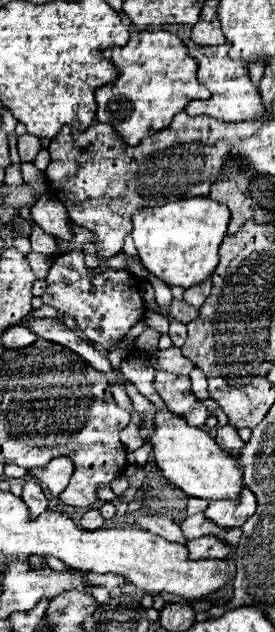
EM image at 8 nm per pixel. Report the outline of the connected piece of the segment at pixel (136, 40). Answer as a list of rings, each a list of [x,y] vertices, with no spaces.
[[[166,30],[136,32],[136,34],[132,34],[132,38],[128,40],[126,46],[106,50],[106,58],[116,66],[118,78],[110,84],[110,88],[96,88],[96,102],[98,102],[96,120],[110,124],[116,130],[116,134],[130,146],[136,146],[144,138],[166,128],[172,122],[174,114],[184,110],[190,100],[210,98],[208,88],[196,80],[196,68],[198,68],[196,60],[190,58],[182,40],[176,34],[170,34]]]

